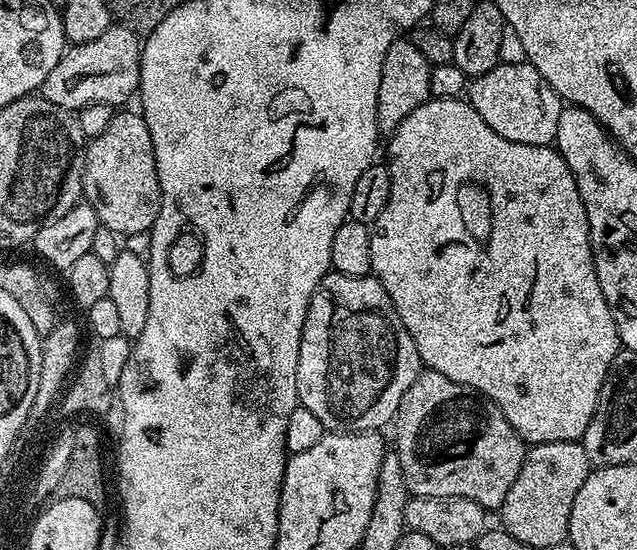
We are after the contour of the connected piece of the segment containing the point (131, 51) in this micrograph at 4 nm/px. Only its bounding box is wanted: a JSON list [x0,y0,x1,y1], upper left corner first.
[42,24,142,112]

